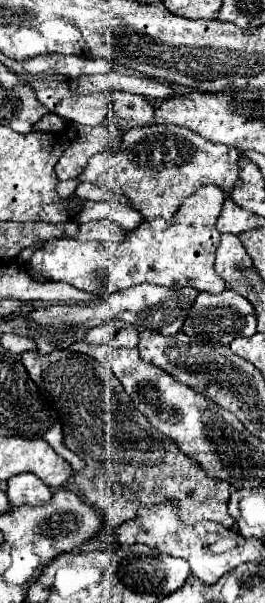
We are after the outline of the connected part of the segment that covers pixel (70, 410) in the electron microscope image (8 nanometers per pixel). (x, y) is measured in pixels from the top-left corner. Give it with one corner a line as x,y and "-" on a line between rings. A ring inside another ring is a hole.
36,351
22,355
22,365
28,369
30,379
44,391
50,393
50,401
62,419
62,433
66,449
74,451
86,467
74,473
74,483
78,491
84,495
86,501
92,501
94,507
104,511
104,527
116,527
136,517
138,507
144,505
162,505
162,501
178,501
180,517
184,523
198,523
198,521
216,521
224,527
232,527
234,519
228,515
228,489
222,481
210,479
194,459
188,459
178,451
178,445
172,439
160,435
158,429
150,427
148,419
134,407
130,395
120,385
118,377
102,367
98,361
90,359
88,355
72,353
72,351
52,351
48,355
40,355

